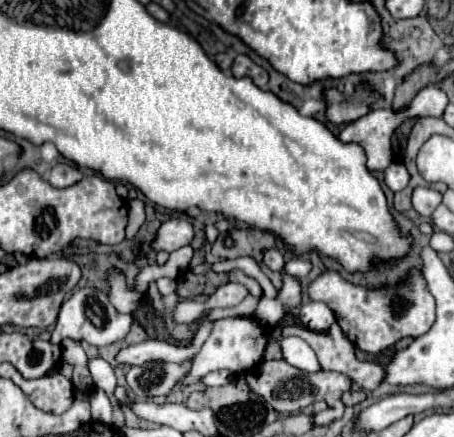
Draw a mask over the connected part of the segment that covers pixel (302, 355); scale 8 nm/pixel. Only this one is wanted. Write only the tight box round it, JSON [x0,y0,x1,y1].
[273,324,321,372]

